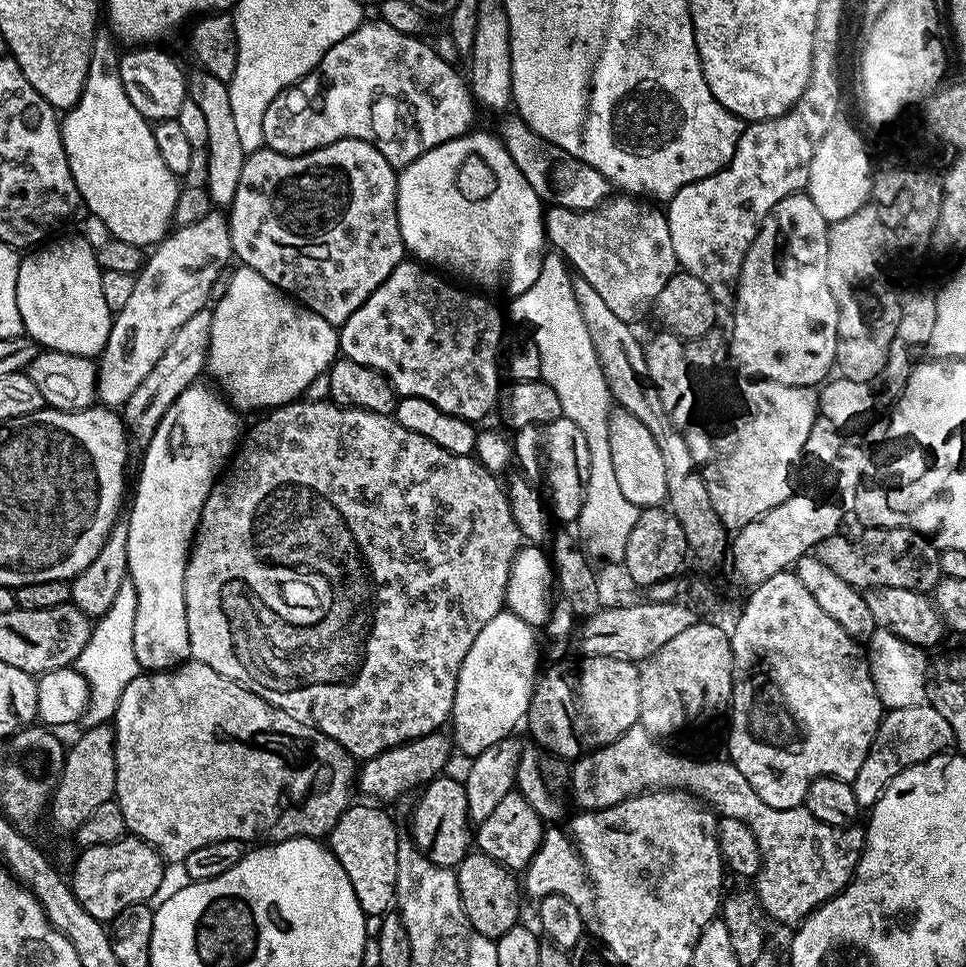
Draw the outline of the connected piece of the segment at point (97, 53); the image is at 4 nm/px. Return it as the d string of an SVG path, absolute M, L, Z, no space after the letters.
M97 31L92 39L84 89L73 108L67 109L60 120L62 146L83 207L91 215L102 218L109 237L155 246L173 227L182 184L166 167L166 162L162 162L162 154L158 154L154 143L152 124L126 98L120 77L121 53L116 52L117 41L105 32Z

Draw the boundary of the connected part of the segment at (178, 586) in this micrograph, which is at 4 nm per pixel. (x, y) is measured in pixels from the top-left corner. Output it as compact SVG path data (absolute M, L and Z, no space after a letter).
M194 382L186 390L182 390L178 398L174 398L170 410L162 414L162 422L158 422L150 442L143 445L144 461L140 464L136 493L133 496L131 493L130 507L126 512L128 525L126 558L127 579L132 581L136 591L134 658L138 658L141 669L148 672L167 672L168 669L184 663L192 655L190 632L186 630L184 597L184 575L188 565L188 553L192 550L196 528L200 525L202 506L241 443L240 416L241 413L233 408L215 387L207 388L204 382Z

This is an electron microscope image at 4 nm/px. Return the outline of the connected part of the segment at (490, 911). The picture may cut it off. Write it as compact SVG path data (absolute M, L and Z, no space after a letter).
M479 850L469 851L464 861L454 869L458 890L462 898L462 906L466 910L466 918L474 930L483 936L488 932L496 932L501 936L510 930L520 917L520 896L522 884L517 873L506 865L498 863Z

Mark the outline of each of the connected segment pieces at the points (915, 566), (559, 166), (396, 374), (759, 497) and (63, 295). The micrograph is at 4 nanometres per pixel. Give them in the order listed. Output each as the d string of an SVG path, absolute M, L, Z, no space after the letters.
M865 527L864 533L857 540L851 540L845 534L837 534L826 538L816 549L814 554L826 566L842 578L850 586L858 590L866 588L881 588L882 586L898 586L901 590L914 590L915 592L931 593L936 587L936 583L941 580L940 574L940 554L935 544L928 537L920 532L915 532L909 528L870 528Z
M512 114L509 120L502 121L498 135L510 158L514 158L514 166L522 170L522 178L530 182L534 194L538 194L538 198L545 205L585 212L609 199L608 180L598 174L594 166L574 158L574 154L566 154L562 146L554 146L554 142L542 138L542 134L534 134L534 130L519 115Z
M402 262L390 274L390 278L386 278L386 282L382 282L382 286L378 286L378 290L374 290L374 294L370 294L370 298L366 298L366 302L362 302L362 306L358 306L358 310L354 310L354 314L350 314L350 318L346 318L344 324L339 325L340 333L340 352L343 359L358 362L358 366L366 366L370 370L382 373L392 384L392 389L396 392L397 397L413 396L414 398L426 398L426 402L430 402L434 406L438 406L438 410L442 410L446 414L454 414L463 420L471 420L473 422L481 422L492 412L492 407L497 407L498 401L502 396L502 387L500 388L500 380L502 381L502 345L505 343L504 337L504 318L505 313L500 313L490 301L489 297L484 294L477 294L472 290L465 290L463 287L457 286L451 279L445 278L443 275L435 276L435 271L429 270L420 262Z
M759 378L741 381L733 388L714 393L712 401L705 408L703 405L698 419L686 432L690 452L694 454L696 465L704 476L706 490L710 490L710 498L714 501L714 510L718 510L718 518L722 518L729 530L746 527L792 496L792 479L796 476L796 468L798 472L801 467L806 438L820 410L820 393L816 388L786 386Z
M82 234L76 236L64 236L59 238L49 239L47 242L33 247L27 253L28 256L17 263L16 269L18 270L18 282L16 283L16 305L18 306L18 314L24 323L24 332L31 336L36 341L41 349L50 352L61 352L62 354L74 354L75 356L87 356L89 358L99 357L100 351L106 346L106 338L110 338L110 330L112 329L112 321L114 313L110 310L110 306L106 306L106 297L102 294L102 272L96 261L96 249L92 247L92 243L85 238Z

